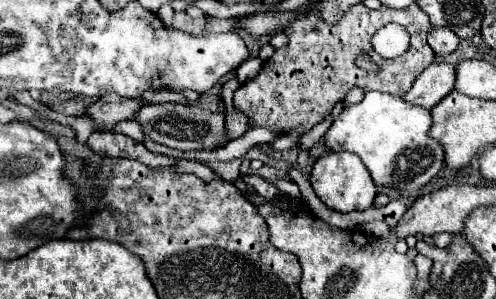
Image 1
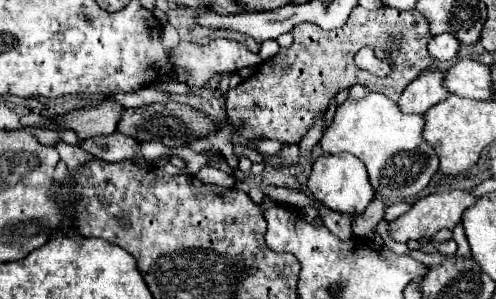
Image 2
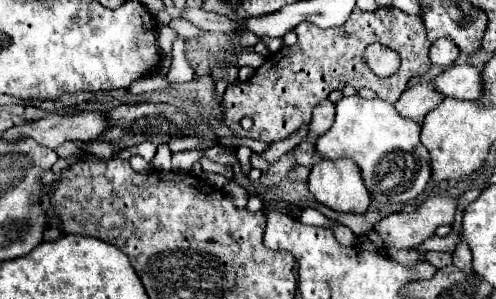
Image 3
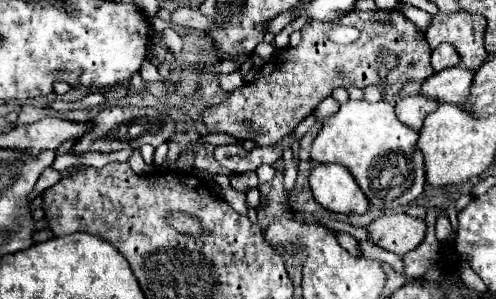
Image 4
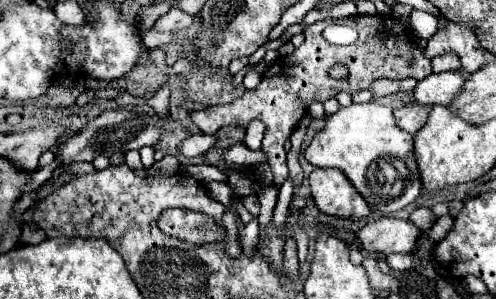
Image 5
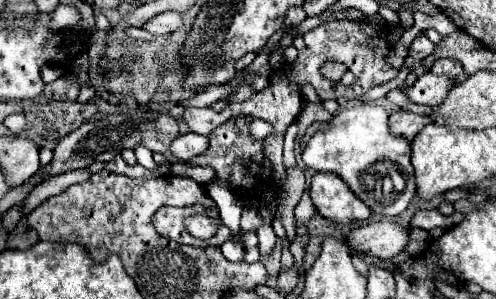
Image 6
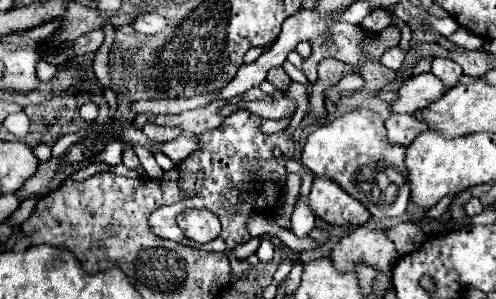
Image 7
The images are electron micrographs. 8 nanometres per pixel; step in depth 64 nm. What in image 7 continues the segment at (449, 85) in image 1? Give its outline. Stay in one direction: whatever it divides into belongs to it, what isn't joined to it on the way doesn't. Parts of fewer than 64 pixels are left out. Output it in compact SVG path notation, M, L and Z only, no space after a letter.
M392 114L386 122L386 134L388 134L388 142L390 144L398 144L398 146L408 146L418 134L422 134L428 126L420 120L416 120L410 114Z

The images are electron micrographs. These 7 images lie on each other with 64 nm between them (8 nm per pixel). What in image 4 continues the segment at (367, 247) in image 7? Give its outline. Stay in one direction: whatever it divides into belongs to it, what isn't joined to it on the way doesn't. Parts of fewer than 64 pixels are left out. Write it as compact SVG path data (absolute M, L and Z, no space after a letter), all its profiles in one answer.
M390 214L376 218L368 224L366 230L370 234L368 242L404 256L422 242L426 222L408 214Z

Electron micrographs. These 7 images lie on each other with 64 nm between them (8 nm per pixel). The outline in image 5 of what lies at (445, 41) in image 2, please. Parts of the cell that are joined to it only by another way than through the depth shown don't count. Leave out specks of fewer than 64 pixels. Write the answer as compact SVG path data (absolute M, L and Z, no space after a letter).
M448 52L448 54L442 54L442 56L436 56L432 60L432 70L434 72L450 72L450 70L460 70L460 60L456 54Z

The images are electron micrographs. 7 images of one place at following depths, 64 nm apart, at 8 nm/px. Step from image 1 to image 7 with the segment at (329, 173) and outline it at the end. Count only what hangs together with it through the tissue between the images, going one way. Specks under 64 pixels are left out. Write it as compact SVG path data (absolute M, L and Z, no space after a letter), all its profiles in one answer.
M316 178L308 204L320 220L332 226L364 226L370 220L368 210L358 200L352 200L338 184L332 184L332 180Z

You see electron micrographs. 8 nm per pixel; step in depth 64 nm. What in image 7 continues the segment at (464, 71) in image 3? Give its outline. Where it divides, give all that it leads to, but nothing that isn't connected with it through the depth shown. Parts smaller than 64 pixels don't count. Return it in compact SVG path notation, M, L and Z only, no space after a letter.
M432 72L416 74L398 88L398 98L390 104L392 114L412 114L436 102L444 94L444 84Z

